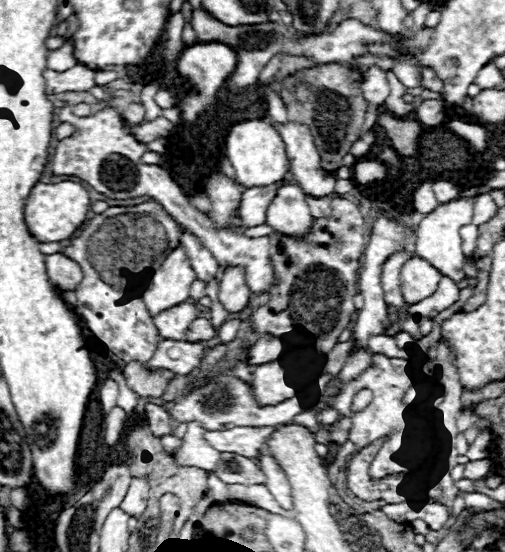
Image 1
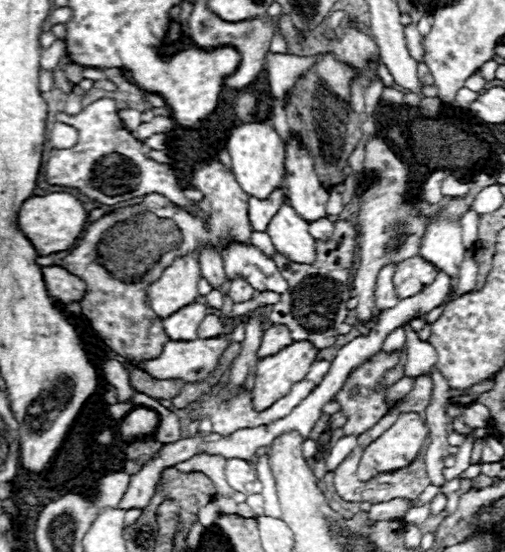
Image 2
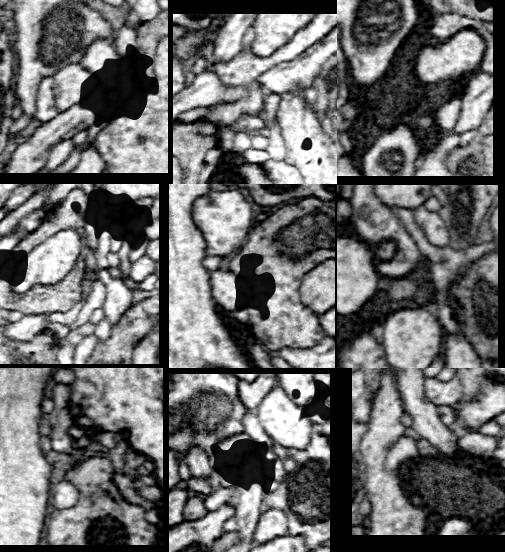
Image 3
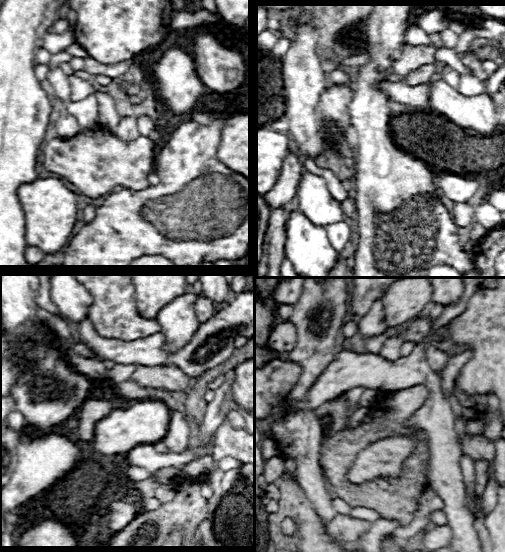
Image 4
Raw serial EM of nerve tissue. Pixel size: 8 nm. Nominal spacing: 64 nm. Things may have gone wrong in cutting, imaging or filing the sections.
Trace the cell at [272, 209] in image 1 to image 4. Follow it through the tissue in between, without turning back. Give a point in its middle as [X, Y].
[308, 248]

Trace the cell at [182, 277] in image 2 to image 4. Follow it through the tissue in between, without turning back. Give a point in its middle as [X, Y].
[158, 283]

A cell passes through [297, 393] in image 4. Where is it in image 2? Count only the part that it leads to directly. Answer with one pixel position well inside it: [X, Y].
[314, 314]

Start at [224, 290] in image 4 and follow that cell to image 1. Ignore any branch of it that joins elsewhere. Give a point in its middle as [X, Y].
[206, 268]

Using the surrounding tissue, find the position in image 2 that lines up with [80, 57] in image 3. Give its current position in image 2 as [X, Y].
[420, 252]

